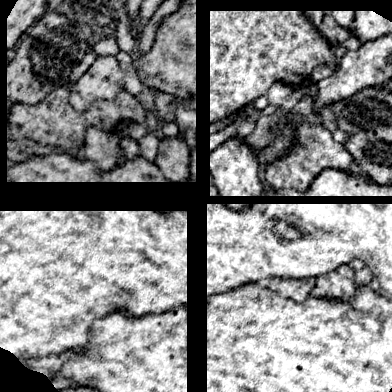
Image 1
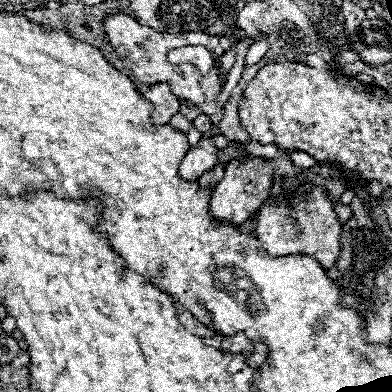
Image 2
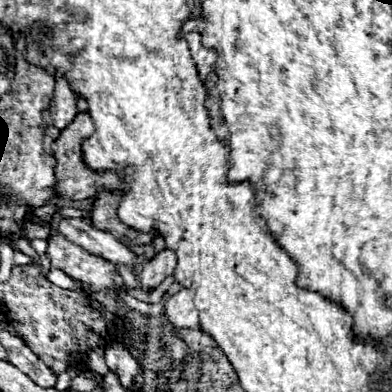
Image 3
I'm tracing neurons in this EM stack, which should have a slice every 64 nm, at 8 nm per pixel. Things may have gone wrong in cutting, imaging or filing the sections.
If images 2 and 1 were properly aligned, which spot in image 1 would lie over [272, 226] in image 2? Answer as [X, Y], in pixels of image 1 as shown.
[280, 165]

